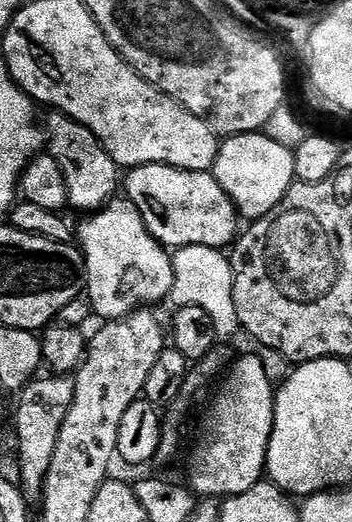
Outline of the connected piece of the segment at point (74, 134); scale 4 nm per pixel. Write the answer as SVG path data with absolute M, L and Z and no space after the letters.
M46 111L43 116L43 140L47 145L48 155L59 162L59 170L63 170L63 178L67 182L69 208L78 208L81 214L92 214L101 211L110 200L118 195L119 185L123 180L122 169L107 154L105 147L91 134L87 126L75 122L64 112Z

